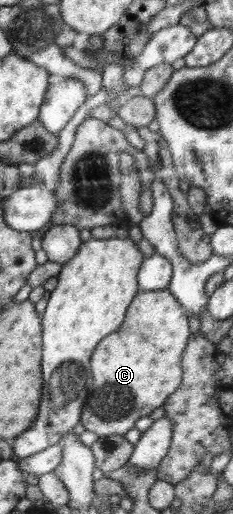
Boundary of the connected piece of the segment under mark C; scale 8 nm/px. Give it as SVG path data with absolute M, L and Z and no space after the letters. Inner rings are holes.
M167 289L144 291L135 298L124 330L104 338L104 346L92 358L92 398L87 398L80 421L86 431L98 437L125 436L138 418L166 404L164 400L182 380L180 360L190 337L184 307Z

